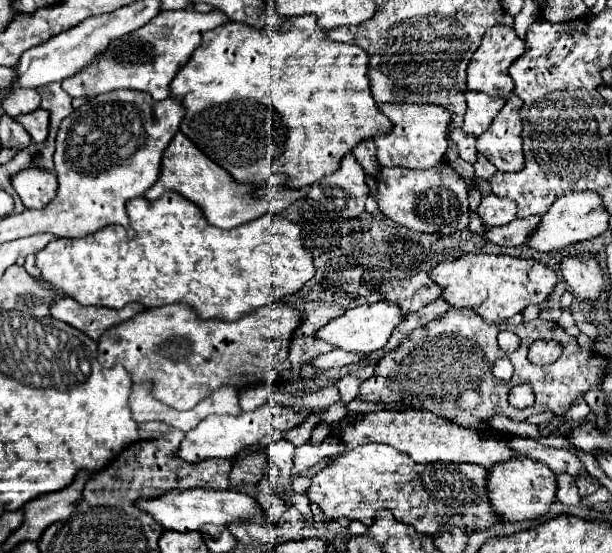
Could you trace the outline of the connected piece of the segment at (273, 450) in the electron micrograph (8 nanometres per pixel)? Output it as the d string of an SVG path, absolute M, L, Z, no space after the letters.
M280 439L280 441L272 443L270 449L268 449L270 459L272 459L272 461L280 467L280 471L282 471L282 475L280 475L280 485L282 485L284 489L290 489L290 485L292 485L290 471L292 471L292 453L294 453L294 449L296 449L296 445L290 443L290 441L286 441L286 439Z

